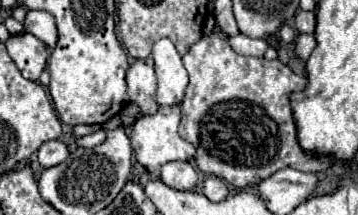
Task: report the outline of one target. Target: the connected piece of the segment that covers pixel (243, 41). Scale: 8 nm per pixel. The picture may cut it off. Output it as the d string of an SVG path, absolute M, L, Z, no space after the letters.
M243 34L231 36L231 38L227 38L227 42L237 54L243 54L243 56L263 56L267 50L265 40L253 40L253 38L243 36Z

